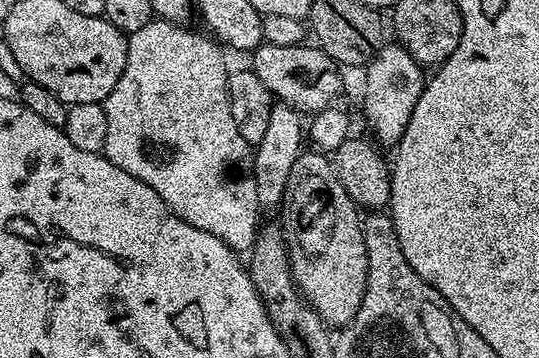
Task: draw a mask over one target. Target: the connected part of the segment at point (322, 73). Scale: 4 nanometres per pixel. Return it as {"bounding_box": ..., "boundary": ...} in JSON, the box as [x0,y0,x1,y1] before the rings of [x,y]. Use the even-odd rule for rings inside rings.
{"bounding_box":[251,42,343,113],"boundary":[[[262,42],[256,51],[252,52],[251,69],[267,85],[274,100],[286,103],[299,113],[316,113],[330,106],[337,94],[343,91],[343,82],[338,71],[338,64],[325,56],[324,51],[316,45],[298,45],[284,47]]]}

